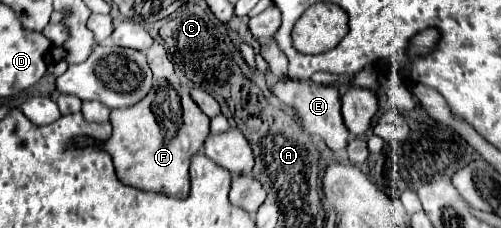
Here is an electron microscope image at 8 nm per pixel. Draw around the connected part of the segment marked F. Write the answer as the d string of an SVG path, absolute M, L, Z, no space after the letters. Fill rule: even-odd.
M155 79L151 93L147 93L137 105L129 109L113 109L113 135L109 141L93 141L79 137L75 145L105 145L113 157L117 175L123 183L157 191L167 197L187 197L189 195L189 161L201 149L207 139L207 115L191 99L185 85L175 81Z

